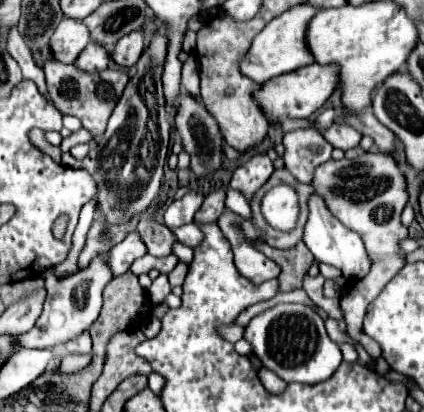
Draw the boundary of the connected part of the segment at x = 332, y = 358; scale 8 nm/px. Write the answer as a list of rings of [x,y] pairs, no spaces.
[[[278,304],[264,314],[252,318],[246,326],[244,338],[254,346],[254,354],[262,366],[276,372],[284,382],[318,384],[332,378],[334,370],[342,364],[342,352],[330,340],[324,320],[304,304]]]

